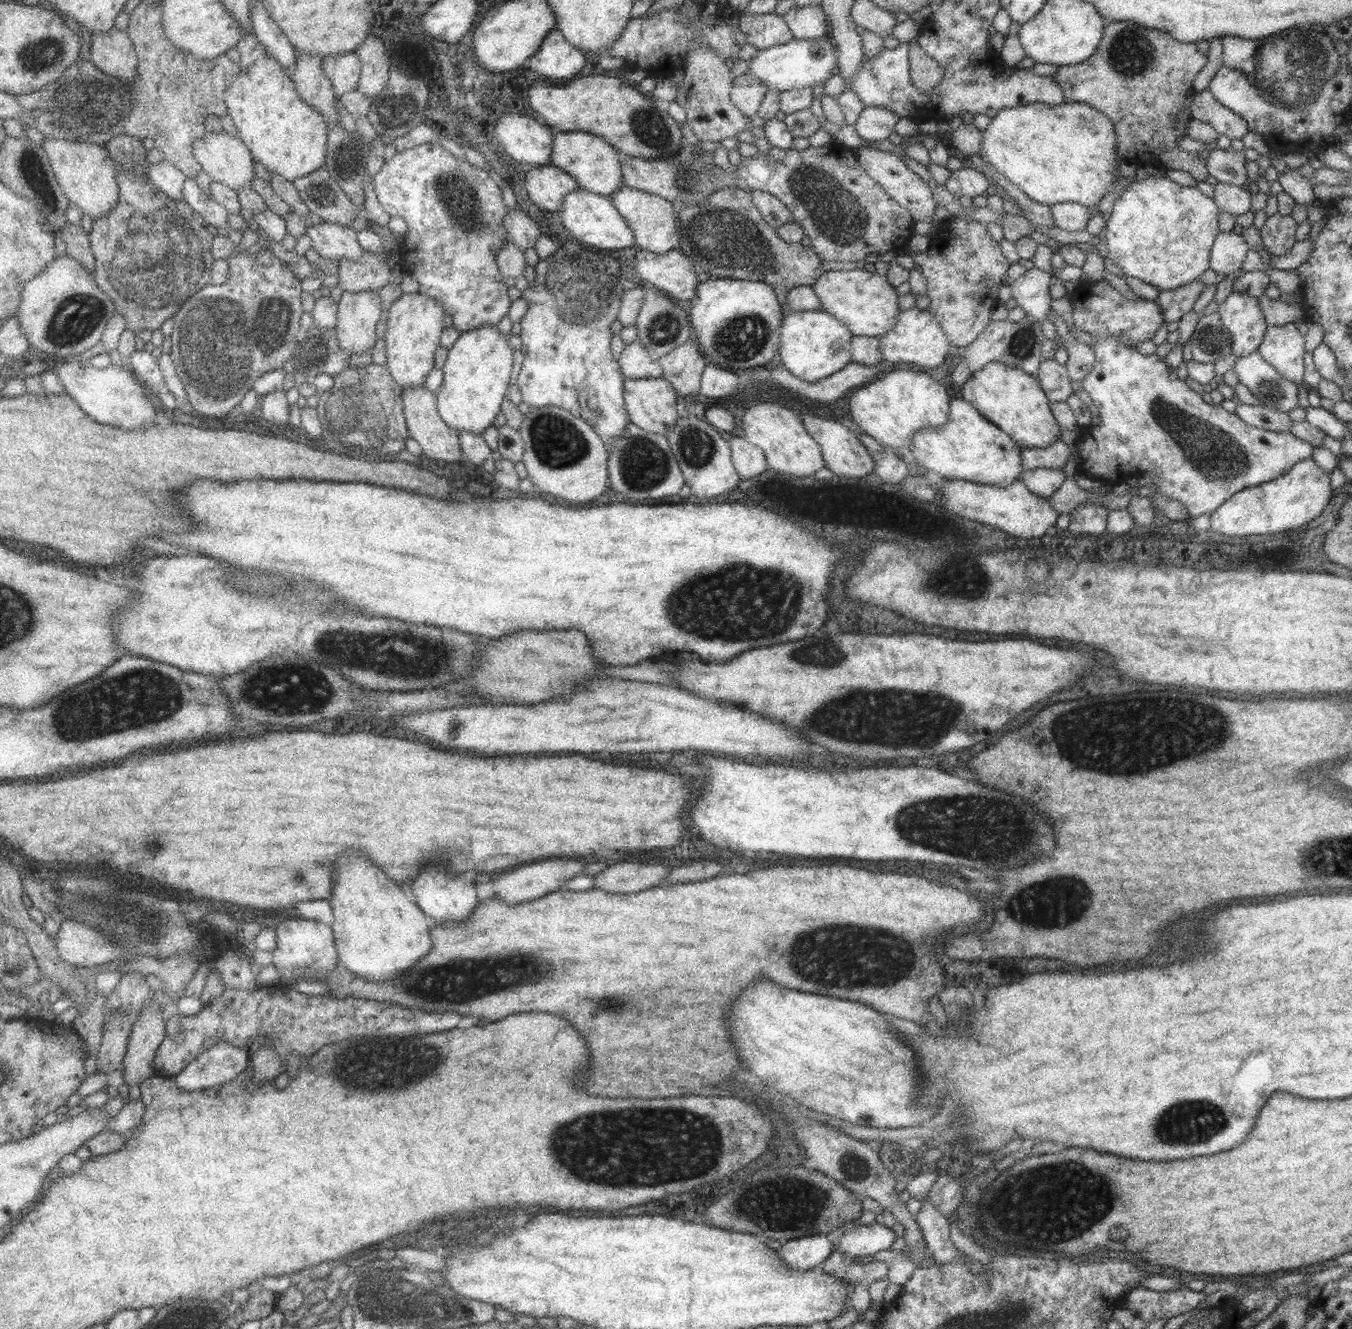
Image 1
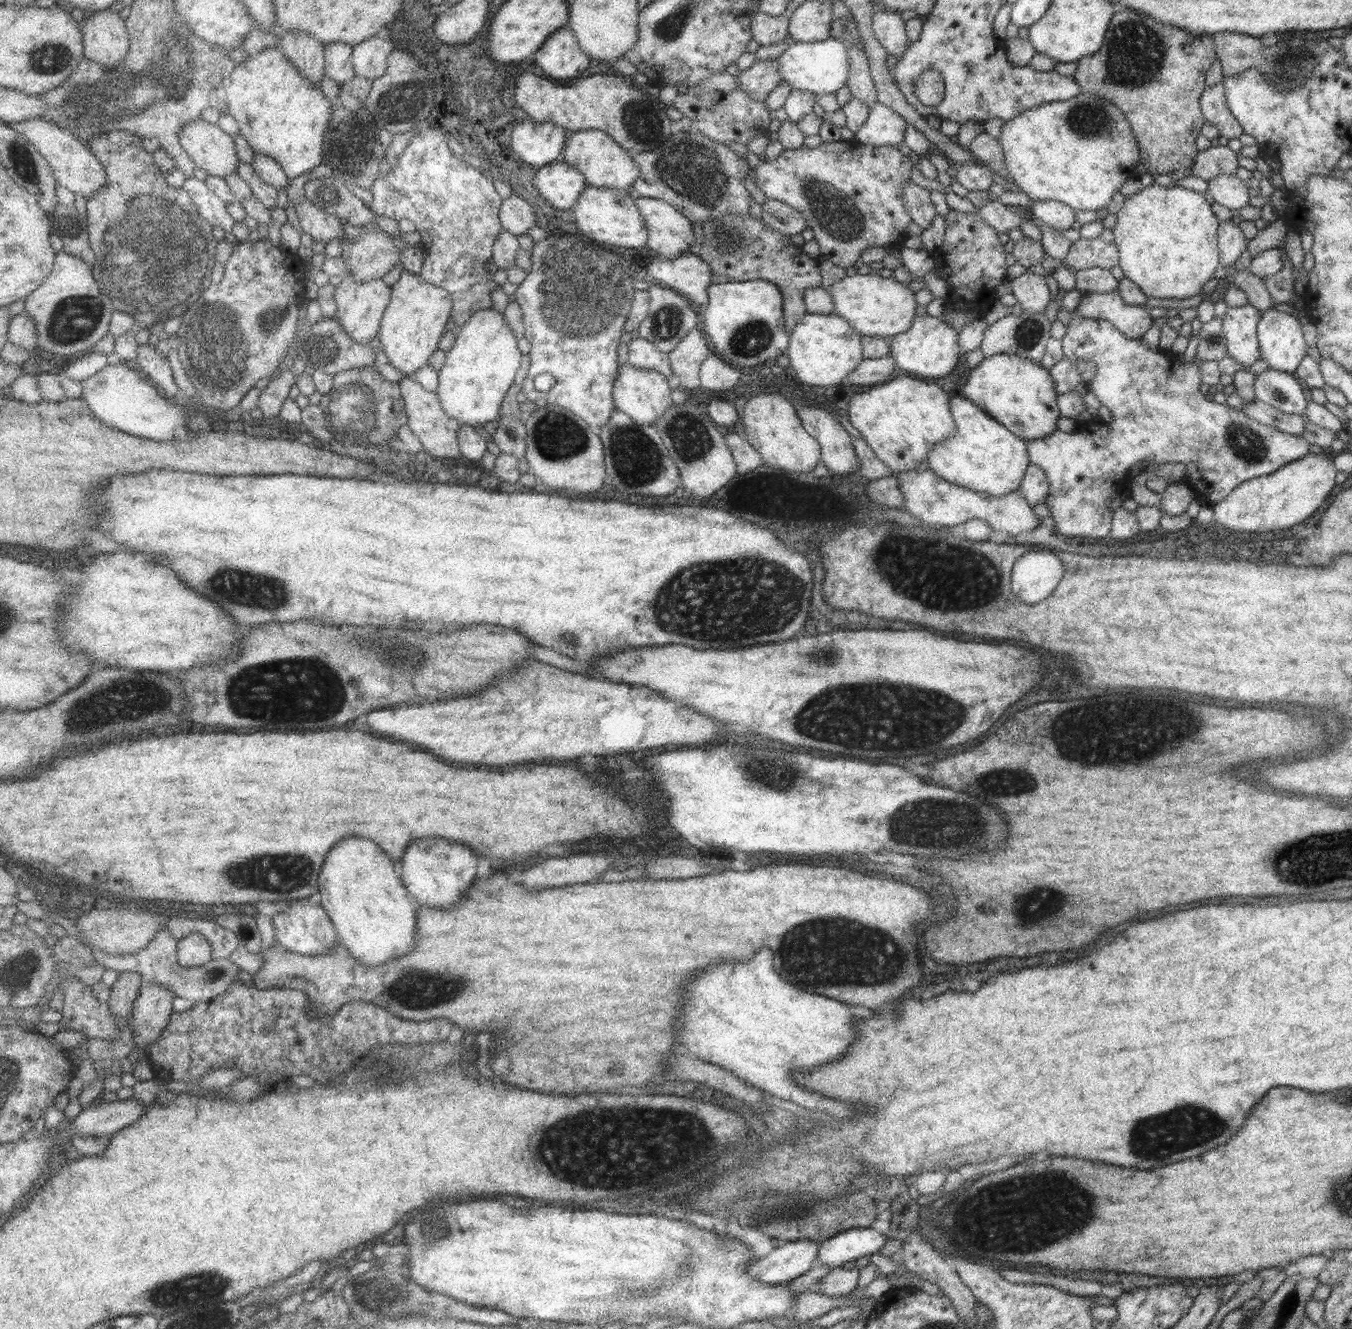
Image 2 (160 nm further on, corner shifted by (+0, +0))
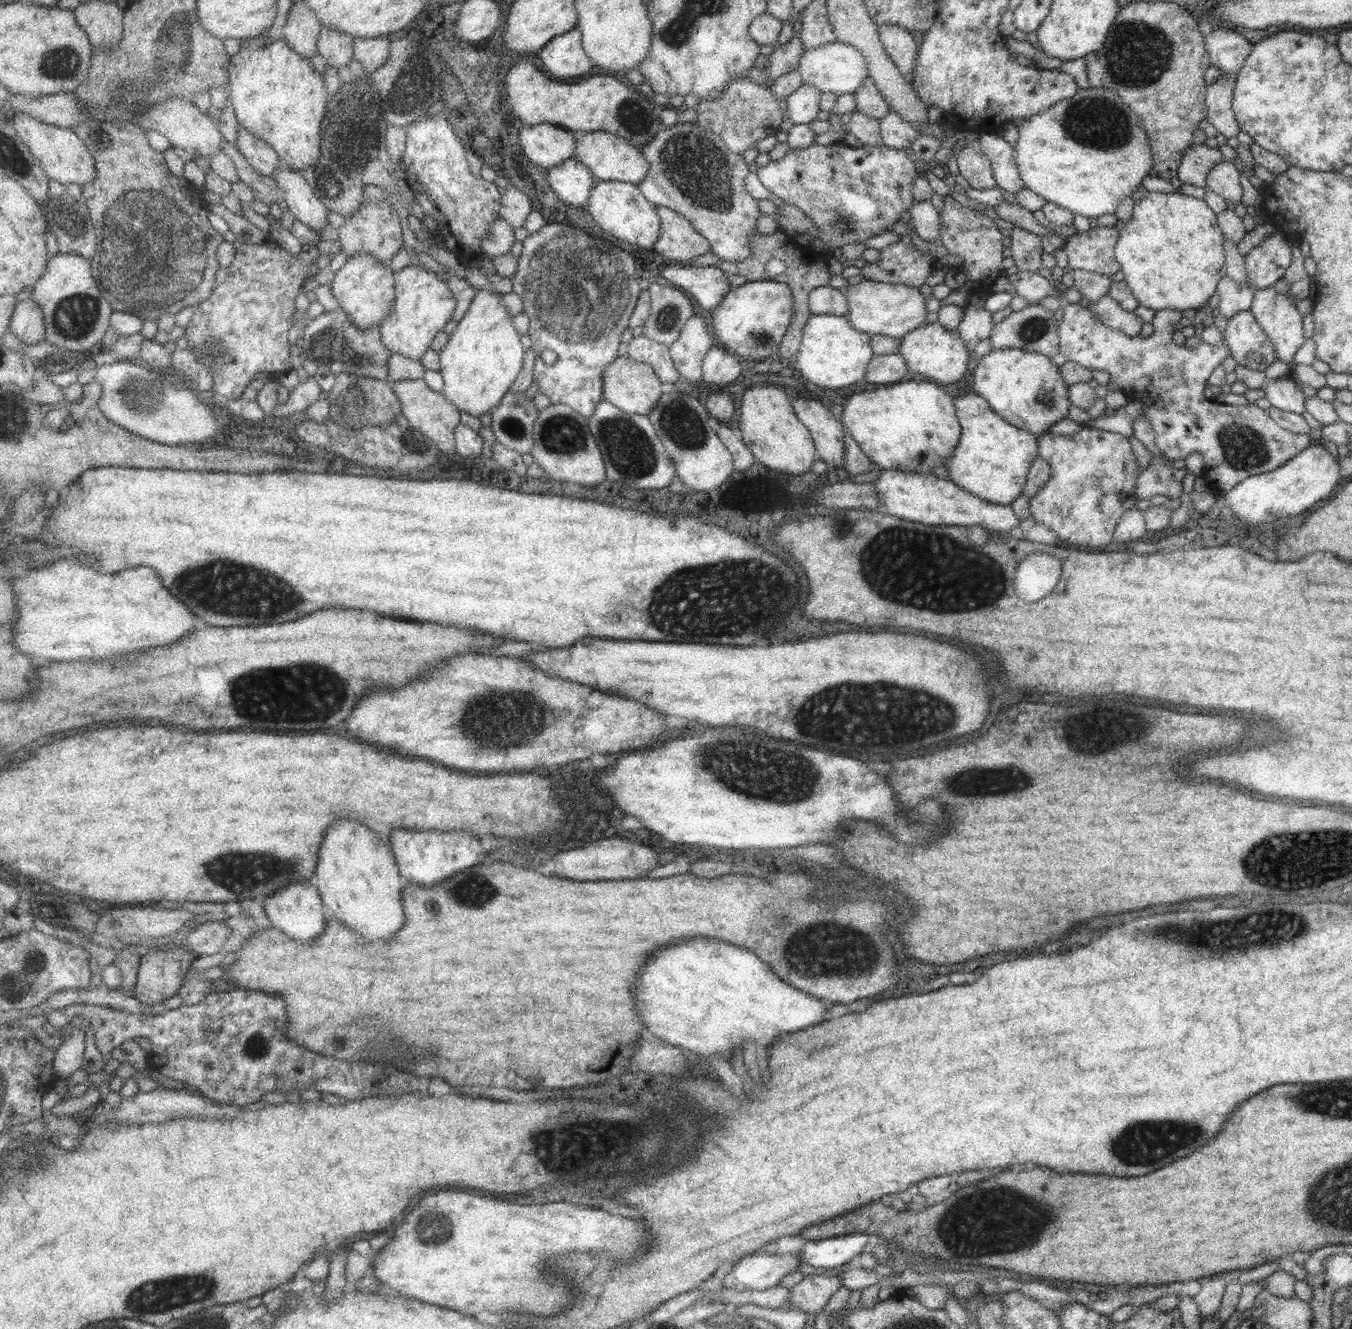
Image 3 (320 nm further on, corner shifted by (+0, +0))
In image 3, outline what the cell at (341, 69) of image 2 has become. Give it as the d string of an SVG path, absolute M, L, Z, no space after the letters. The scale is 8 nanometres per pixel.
M323 28L318 41L318 52L328 65L338 71L353 62L355 40L351 34L341 33L333 28Z

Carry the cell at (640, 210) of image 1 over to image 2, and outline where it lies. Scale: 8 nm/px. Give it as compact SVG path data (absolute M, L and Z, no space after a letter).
M638 196L634 201L648 232L649 250L667 260L688 252L694 243L690 220L662 200Z

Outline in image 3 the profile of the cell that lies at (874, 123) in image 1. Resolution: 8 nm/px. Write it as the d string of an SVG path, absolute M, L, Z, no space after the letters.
M893 111L888 112L883 118L878 119L879 140L887 148L910 148L913 140L919 135L914 126L903 120Z

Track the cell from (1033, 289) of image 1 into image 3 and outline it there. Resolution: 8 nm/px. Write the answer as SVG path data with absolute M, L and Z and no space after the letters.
M1015 270L1007 276L1009 282L1015 287L1015 294L1023 297L1029 304L1036 304L1045 296L1057 296L1057 289L1037 271Z

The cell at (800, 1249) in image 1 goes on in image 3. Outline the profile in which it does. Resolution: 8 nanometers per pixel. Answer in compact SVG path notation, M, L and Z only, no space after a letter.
M771 1248L761 1255L745 1255L725 1273L721 1288L737 1292L763 1290L777 1285L783 1276L795 1271L799 1264L798 1252L795 1251L787 1255L777 1255Z

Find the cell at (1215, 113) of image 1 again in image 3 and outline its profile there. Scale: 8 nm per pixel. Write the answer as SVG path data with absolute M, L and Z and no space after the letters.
M1222 74L1215 82L1206 86L1204 98L1206 119L1215 128L1215 131L1226 139L1235 137L1240 132L1232 111L1234 85L1234 74Z

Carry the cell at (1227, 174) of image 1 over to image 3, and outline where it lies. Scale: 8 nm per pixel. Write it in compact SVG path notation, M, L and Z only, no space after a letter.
M1205 144L1189 146L1178 161L1176 178L1182 183L1204 188L1207 171L1219 161L1223 160L1217 148L1208 148Z

